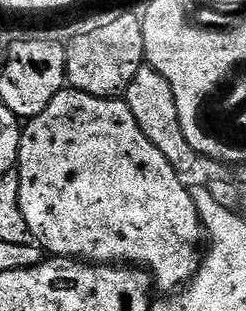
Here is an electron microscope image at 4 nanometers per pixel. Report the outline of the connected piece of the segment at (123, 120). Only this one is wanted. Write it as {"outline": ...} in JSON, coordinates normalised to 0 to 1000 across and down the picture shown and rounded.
{"outline":[[[264,283],[163,357],[163,370],[118,379],[102,392],[89,444],[81,447],[81,486],[73,489],[69,550],[81,563],[81,678],[98,678],[98,704],[114,733],[130,740],[138,775],[167,788],[191,817],[224,826],[297,826],[370,846],[508,846],[533,859],[589,859],[614,894],[630,932],[663,929],[675,949],[703,945],[740,929],[760,907],[797,887],[829,823],[829,746],[813,691],[801,685],[797,653],[748,579],[744,559],[667,511],[650,473],[569,421],[569,395],[553,395],[553,370],[512,341],[508,322],[455,312],[394,312],[358,305],[321,286]]]}

